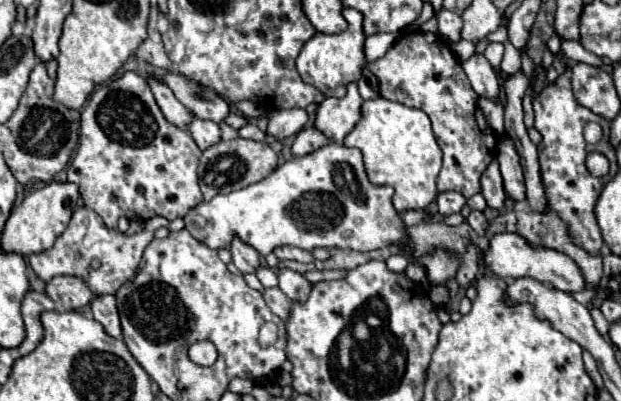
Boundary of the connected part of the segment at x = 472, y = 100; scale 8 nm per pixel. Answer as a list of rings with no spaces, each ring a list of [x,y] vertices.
[[[402,31],[388,53],[368,63],[368,69],[376,75],[382,97],[392,95],[398,103],[418,107],[430,117],[434,137],[444,153],[438,191],[458,191],[464,197],[480,193],[480,177],[496,157],[496,139],[492,139],[492,127],[478,107],[478,93],[470,87],[448,43],[436,33]]]

